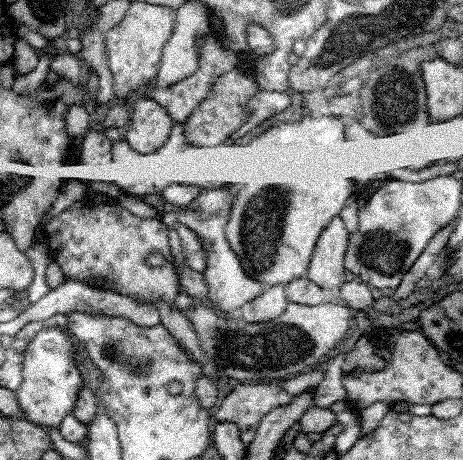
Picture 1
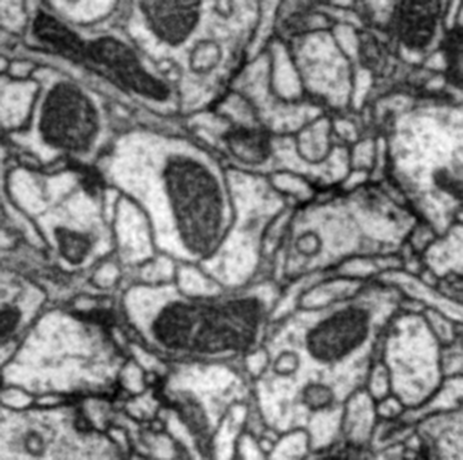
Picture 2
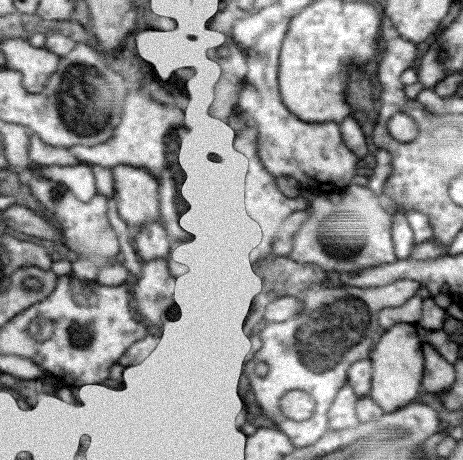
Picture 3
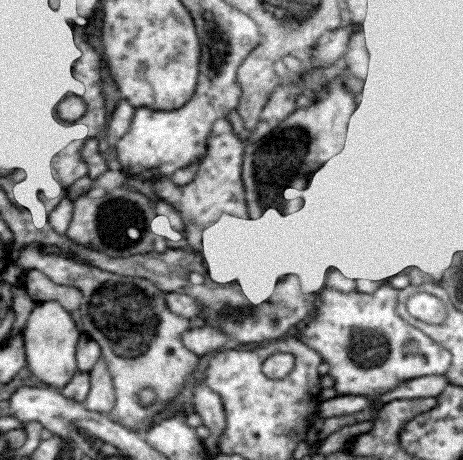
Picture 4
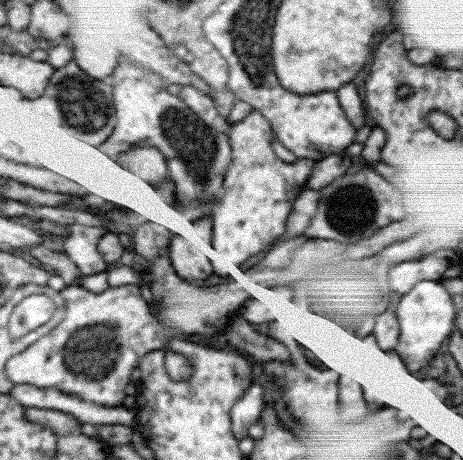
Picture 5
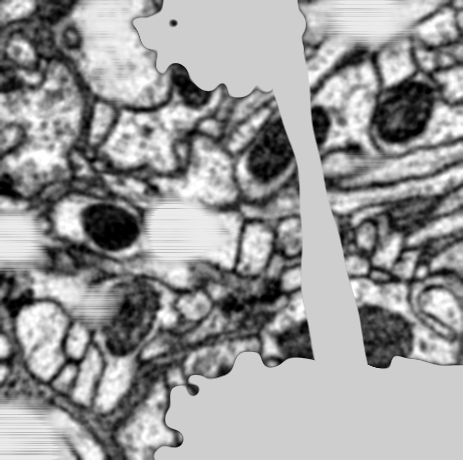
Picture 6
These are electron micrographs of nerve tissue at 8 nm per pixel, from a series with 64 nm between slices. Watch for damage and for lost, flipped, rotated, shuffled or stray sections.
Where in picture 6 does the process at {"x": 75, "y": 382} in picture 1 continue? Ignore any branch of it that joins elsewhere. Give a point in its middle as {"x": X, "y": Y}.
{"x": 42, "y": 327}

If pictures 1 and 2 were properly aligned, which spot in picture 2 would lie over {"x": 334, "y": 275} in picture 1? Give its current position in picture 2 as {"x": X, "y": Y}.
{"x": 128, "y": 257}

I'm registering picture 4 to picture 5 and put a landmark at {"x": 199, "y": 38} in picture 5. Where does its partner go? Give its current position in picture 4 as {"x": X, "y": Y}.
{"x": 268, "y": 46}

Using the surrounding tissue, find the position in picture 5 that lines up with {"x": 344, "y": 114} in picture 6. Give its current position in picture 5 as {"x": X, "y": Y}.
{"x": 142, "y": 106}

